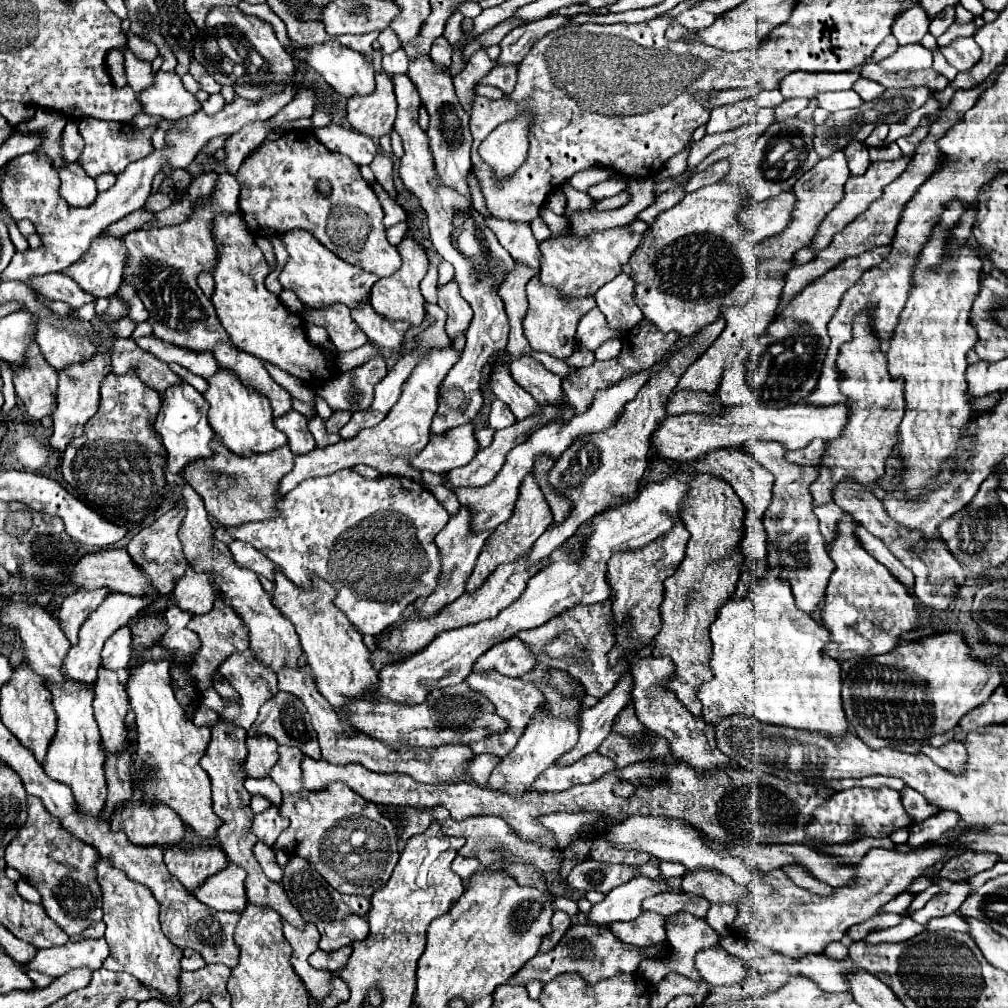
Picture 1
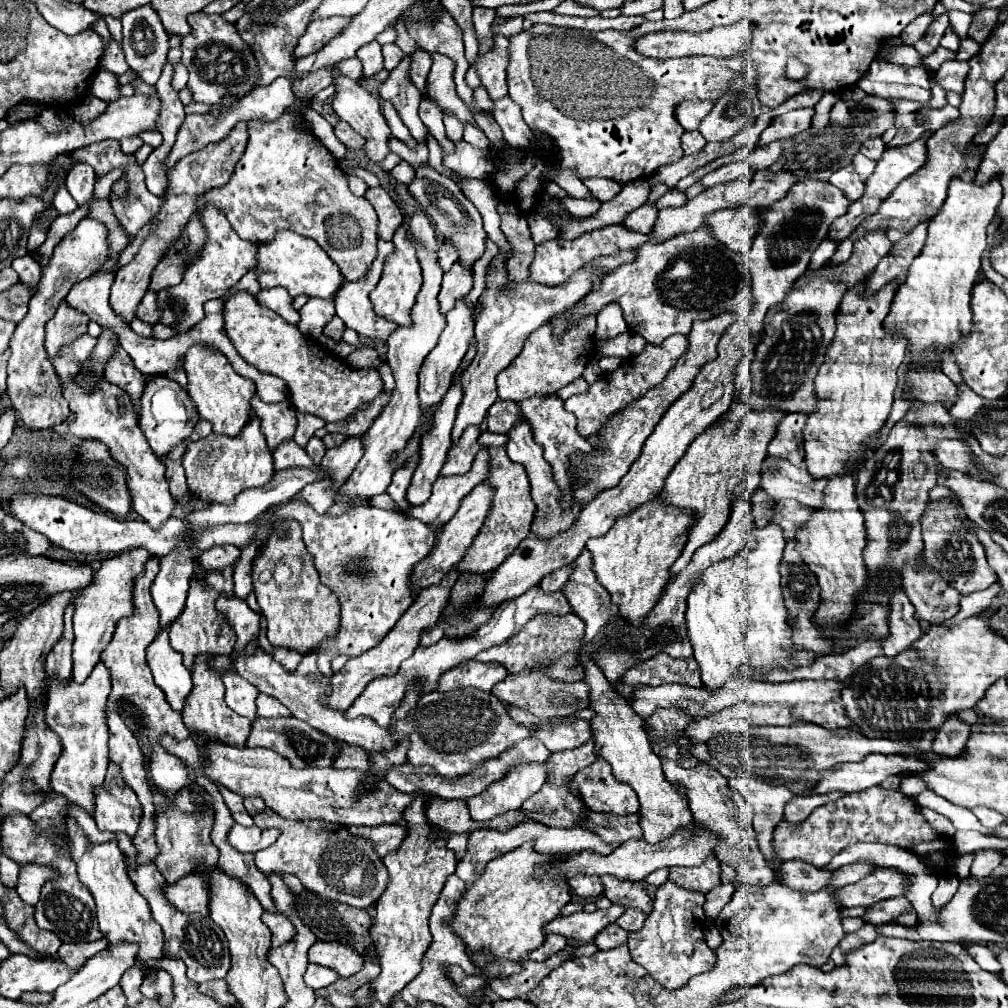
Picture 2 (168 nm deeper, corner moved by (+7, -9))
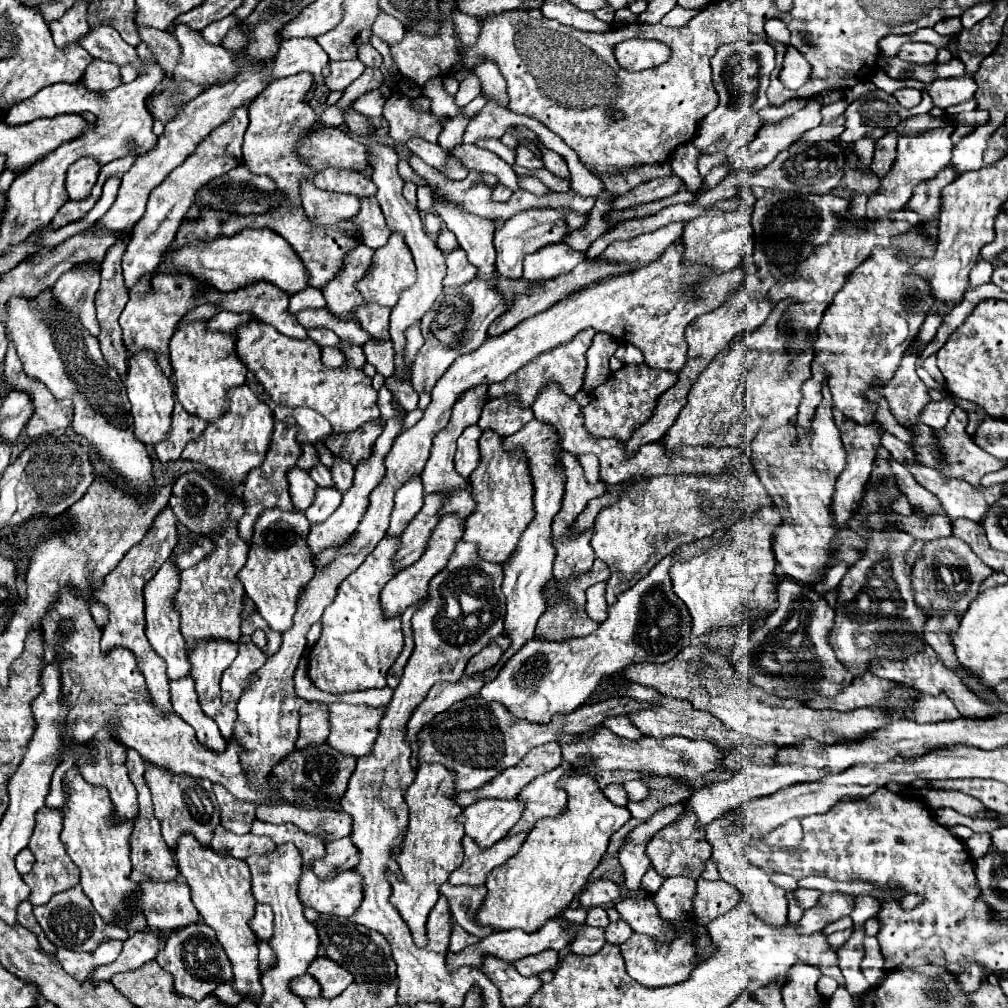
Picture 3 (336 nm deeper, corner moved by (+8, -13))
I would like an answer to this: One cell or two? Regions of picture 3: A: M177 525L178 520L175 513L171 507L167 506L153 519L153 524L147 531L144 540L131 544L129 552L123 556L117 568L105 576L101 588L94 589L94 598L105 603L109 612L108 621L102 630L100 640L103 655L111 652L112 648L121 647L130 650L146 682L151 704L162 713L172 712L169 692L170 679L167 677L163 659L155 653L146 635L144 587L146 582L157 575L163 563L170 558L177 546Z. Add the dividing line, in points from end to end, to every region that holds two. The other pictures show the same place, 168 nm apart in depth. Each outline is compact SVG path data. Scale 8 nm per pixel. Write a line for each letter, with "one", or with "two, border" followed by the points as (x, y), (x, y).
A: one

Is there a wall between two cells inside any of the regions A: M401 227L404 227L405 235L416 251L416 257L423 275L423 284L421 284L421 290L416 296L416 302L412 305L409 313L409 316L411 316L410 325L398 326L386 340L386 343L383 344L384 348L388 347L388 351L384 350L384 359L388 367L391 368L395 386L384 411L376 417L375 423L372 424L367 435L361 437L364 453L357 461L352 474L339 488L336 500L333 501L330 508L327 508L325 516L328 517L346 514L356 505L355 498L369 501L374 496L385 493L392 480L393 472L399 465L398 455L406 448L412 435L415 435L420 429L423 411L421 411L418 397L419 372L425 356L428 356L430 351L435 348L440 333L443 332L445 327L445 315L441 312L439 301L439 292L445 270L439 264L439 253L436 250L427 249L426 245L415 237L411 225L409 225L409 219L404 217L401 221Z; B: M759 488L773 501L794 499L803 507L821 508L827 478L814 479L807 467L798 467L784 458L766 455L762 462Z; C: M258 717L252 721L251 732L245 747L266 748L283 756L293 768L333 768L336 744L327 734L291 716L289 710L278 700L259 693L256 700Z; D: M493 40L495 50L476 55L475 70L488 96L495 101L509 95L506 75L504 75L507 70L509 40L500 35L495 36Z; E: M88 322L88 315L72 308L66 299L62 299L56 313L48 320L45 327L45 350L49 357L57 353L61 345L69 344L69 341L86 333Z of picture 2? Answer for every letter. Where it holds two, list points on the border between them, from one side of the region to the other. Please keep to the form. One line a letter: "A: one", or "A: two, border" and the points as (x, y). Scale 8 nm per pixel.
A: one
B: one
C: two, border (290, 716), (274, 716), (258, 717)
D: one
E: one

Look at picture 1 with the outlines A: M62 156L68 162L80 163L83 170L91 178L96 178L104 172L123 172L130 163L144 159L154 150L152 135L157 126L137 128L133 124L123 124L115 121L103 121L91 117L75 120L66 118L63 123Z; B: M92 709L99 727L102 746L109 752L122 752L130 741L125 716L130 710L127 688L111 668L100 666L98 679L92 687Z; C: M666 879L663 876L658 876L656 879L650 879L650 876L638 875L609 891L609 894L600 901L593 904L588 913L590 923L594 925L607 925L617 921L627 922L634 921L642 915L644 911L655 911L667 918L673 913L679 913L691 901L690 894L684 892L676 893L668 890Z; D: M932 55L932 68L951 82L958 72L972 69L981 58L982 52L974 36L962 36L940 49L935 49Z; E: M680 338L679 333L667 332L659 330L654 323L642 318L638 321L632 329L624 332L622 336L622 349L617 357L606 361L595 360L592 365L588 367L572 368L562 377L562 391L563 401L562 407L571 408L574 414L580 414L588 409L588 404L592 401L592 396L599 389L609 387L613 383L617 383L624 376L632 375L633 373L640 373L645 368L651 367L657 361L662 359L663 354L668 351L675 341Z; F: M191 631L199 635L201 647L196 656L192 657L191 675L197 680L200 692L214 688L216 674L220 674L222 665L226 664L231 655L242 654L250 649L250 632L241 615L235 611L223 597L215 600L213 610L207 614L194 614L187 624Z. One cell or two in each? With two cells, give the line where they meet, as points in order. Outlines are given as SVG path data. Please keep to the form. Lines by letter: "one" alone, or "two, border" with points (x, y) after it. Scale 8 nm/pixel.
A: two, border (78, 120), (77, 130), (83, 141), (83, 148), (75, 159)
B: one
C: two, border (668, 890), (648, 897), (641, 904), (644, 910)
D: two, border (939, 49), (942, 55), (958, 71)
E: one
F: one

